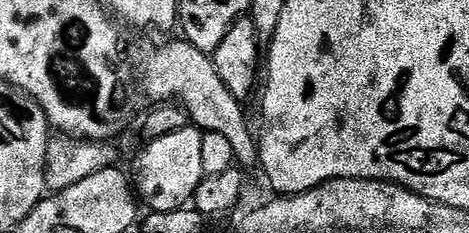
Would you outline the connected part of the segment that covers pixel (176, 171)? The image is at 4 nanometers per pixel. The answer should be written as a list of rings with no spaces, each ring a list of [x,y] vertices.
[[[189,126],[145,143],[132,168],[136,171],[134,191],[148,212],[173,212],[192,204],[192,195],[205,178],[202,170],[203,137],[204,133],[199,128]]]

